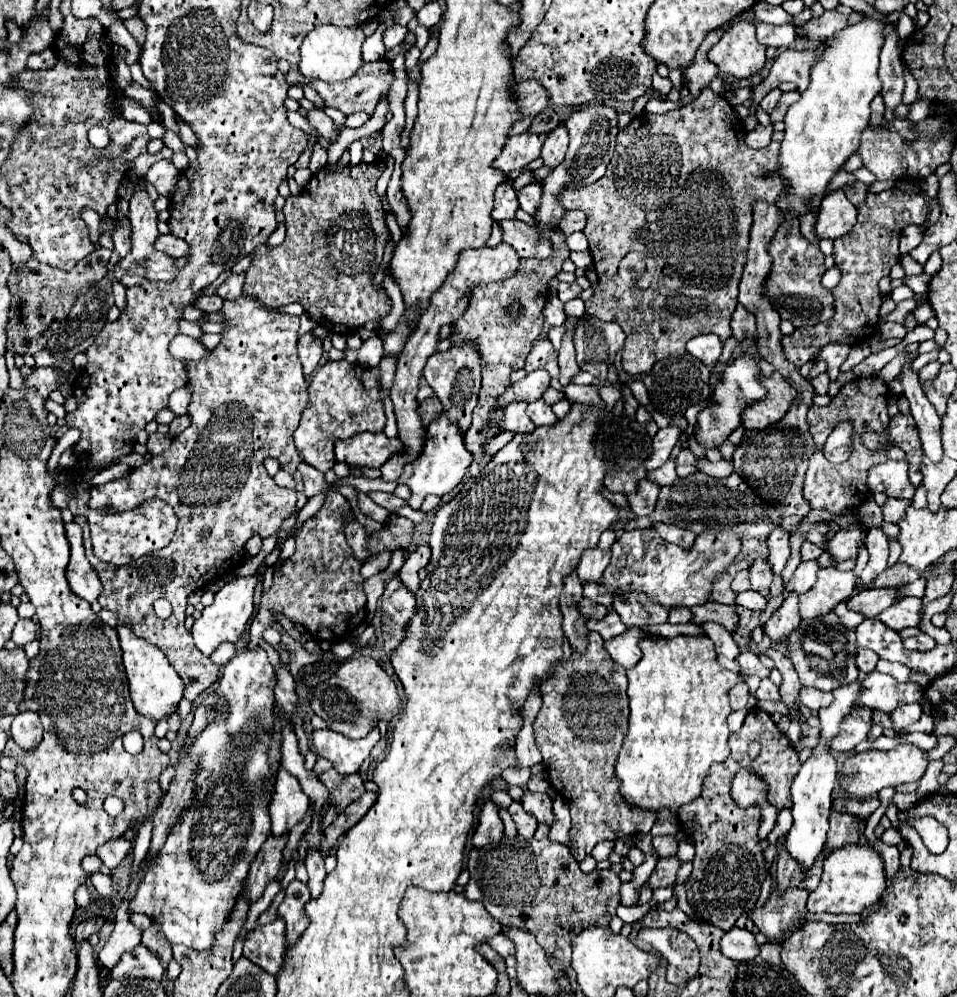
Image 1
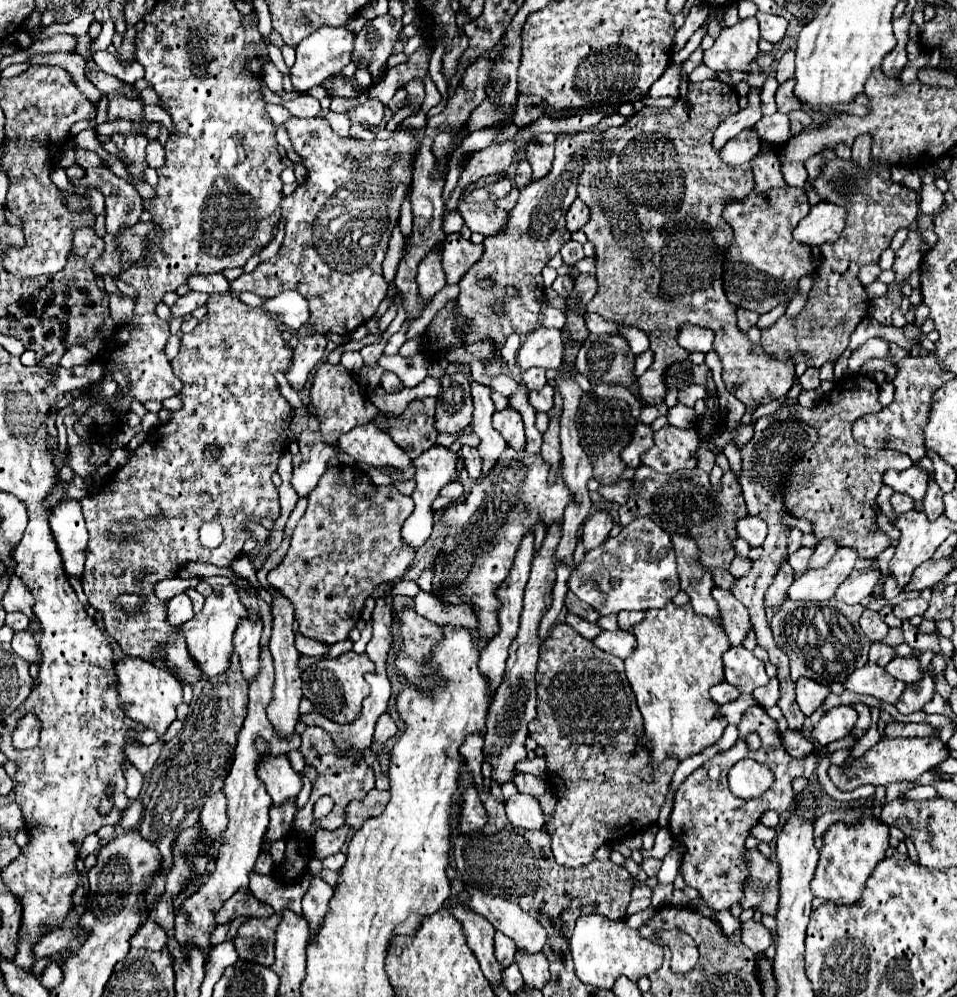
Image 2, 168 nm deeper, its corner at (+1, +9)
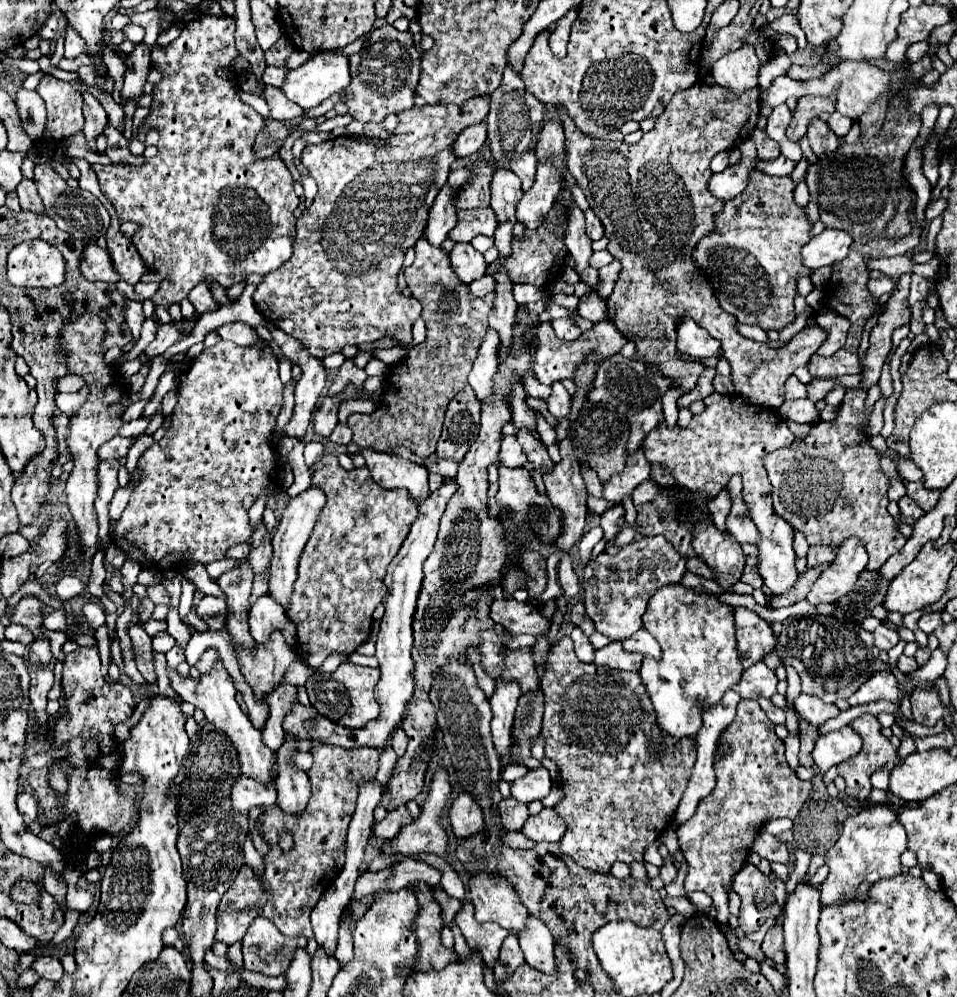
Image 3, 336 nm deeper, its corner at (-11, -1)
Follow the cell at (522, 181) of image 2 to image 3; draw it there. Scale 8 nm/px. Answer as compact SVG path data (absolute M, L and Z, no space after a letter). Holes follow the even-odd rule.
M527 151L523 153L519 159L511 161L509 169L521 179L521 187L523 191L527 191L531 185L533 185L533 179L535 179L535 171L537 171L537 157L535 157L535 151Z

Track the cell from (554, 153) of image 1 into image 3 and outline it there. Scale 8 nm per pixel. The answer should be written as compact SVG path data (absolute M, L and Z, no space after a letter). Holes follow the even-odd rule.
M539 163L533 187L527 193L523 193L521 201L517 203L517 221L523 223L527 229L537 229L547 217L549 209L553 207L559 189L561 183L555 167L551 167L549 163Z

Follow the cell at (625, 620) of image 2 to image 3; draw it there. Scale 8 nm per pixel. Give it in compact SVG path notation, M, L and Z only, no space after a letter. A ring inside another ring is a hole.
M639 629L633 637L625 639L623 641L623 649L631 651L631 653L641 653L643 657L653 657L655 661L661 659L661 647L659 647L659 643L651 635L647 635L645 629Z

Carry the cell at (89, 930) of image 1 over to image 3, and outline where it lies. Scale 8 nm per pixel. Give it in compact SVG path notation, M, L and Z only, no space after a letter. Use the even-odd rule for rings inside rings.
M39 957L33 967L31 967L41 979L49 979L49 981L57 981L63 977L63 967L59 963L57 957Z

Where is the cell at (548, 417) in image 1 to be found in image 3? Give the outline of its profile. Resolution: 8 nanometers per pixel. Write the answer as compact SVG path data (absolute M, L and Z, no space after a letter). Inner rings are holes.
M563 383L553 385L553 393L547 399L547 409L555 419L563 419L563 417L569 415L569 411L571 411L571 395L563 387Z

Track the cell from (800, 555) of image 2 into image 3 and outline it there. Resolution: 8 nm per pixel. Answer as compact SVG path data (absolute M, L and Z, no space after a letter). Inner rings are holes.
M813 545L807 551L807 565L815 567L821 563L831 563L835 559L835 547L831 545Z

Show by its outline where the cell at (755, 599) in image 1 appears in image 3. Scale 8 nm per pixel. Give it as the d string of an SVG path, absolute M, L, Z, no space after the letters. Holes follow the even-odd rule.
M691 557L691 559L687 559L687 571L691 571L691 573L697 573L697 575L701 575L701 577L705 577L705 579L713 579L715 575L711 573L711 569L699 559L695 559L695 557Z

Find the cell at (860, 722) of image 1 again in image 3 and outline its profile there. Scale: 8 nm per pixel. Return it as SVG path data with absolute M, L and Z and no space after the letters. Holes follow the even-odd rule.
M843 727L817 739L813 759L819 773L827 773L829 767L855 757L859 751L861 751L861 737L851 727Z

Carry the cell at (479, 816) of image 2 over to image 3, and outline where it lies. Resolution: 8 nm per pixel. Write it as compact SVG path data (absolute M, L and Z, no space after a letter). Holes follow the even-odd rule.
M461 793L453 799L449 809L449 821L451 829L459 839L465 839L469 835L475 835L483 827L483 813L479 805L473 801L471 795Z

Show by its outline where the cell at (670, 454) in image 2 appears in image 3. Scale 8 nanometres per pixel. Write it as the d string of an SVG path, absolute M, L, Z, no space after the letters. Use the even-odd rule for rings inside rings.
M713 393L705 397L705 411L701 415L693 415L685 429L679 425L667 427L663 421L645 437L643 443L649 463L663 465L675 475L677 483L683 483L683 487L691 491L699 491L699 495L707 495L709 501L727 489L727 483L733 475L743 477L743 503L747 505L749 517L759 531L759 543L755 545L759 549L757 567L773 595L789 591L797 581L797 557L791 547L793 527L773 511L771 483L763 467L763 457L775 449L789 447L793 441L795 437L789 431L785 417L781 417L775 409L743 403L743 399L739 399L735 393Z

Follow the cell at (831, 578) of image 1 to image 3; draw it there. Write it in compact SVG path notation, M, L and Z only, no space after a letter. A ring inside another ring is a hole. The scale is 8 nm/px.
M853 535L847 537L843 545L839 545L833 563L819 575L819 579L815 579L807 595L807 601L813 605L833 603L839 597L847 595L853 589L865 565L867 565L867 551L863 543Z

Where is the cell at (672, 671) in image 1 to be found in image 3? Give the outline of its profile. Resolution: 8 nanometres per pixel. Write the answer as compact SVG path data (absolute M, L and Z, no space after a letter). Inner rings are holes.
M667 585L655 591L655 595L651 597L649 609L643 615L643 629L647 629L657 639L663 651L661 661L645 659L639 673L653 701L657 723L661 729L665 729L677 739L695 737L695 733L701 727L699 703L707 703L707 705L717 703L725 695L725 691L729 691L739 681L739 675L743 673L743 667L737 655L737 643L735 643L733 607L721 603L713 593L705 593L705 591L697 593L683 585Z

